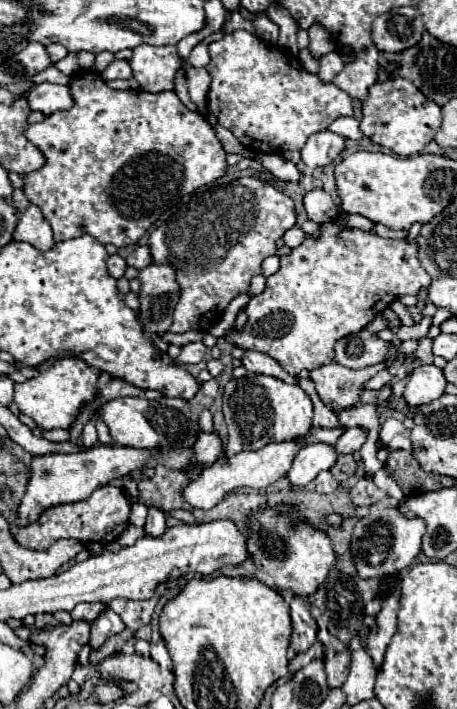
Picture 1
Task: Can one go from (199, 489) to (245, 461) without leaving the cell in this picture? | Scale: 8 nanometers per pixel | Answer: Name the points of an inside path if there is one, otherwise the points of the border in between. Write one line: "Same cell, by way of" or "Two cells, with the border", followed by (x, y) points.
Same cell, by way of (225, 474)

